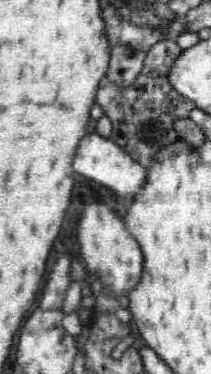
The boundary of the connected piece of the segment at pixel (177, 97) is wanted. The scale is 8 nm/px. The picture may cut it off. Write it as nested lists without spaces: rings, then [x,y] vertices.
[[[159,41],[148,50],[143,69],[132,86],[119,87],[106,77],[100,81],[96,102],[104,110],[104,115],[111,120],[111,140],[119,144],[145,169],[149,169],[155,163],[155,154],[159,153],[163,146],[179,141],[180,137],[178,131],[175,131],[174,121],[179,118],[189,118],[190,111],[195,108],[193,101],[179,94],[169,84],[169,71],[183,51],[174,41]]]

